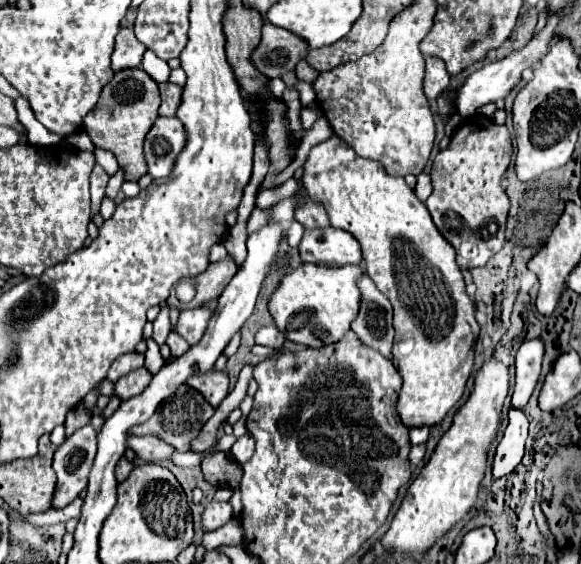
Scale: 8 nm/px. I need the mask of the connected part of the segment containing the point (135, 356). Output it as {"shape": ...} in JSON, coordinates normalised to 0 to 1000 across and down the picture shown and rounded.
{"shape":[[[234,622],[217,626],[217,629],[203,633],[203,637],[193,644],[193,651],[189,651],[189,658],[186,658],[186,672],[189,672],[193,679],[200,679],[210,665],[220,665],[224,658],[231,658],[231,654],[238,654],[238,651],[244,651],[244,647],[248,647],[248,629],[241,629],[241,626],[234,626]]]}

